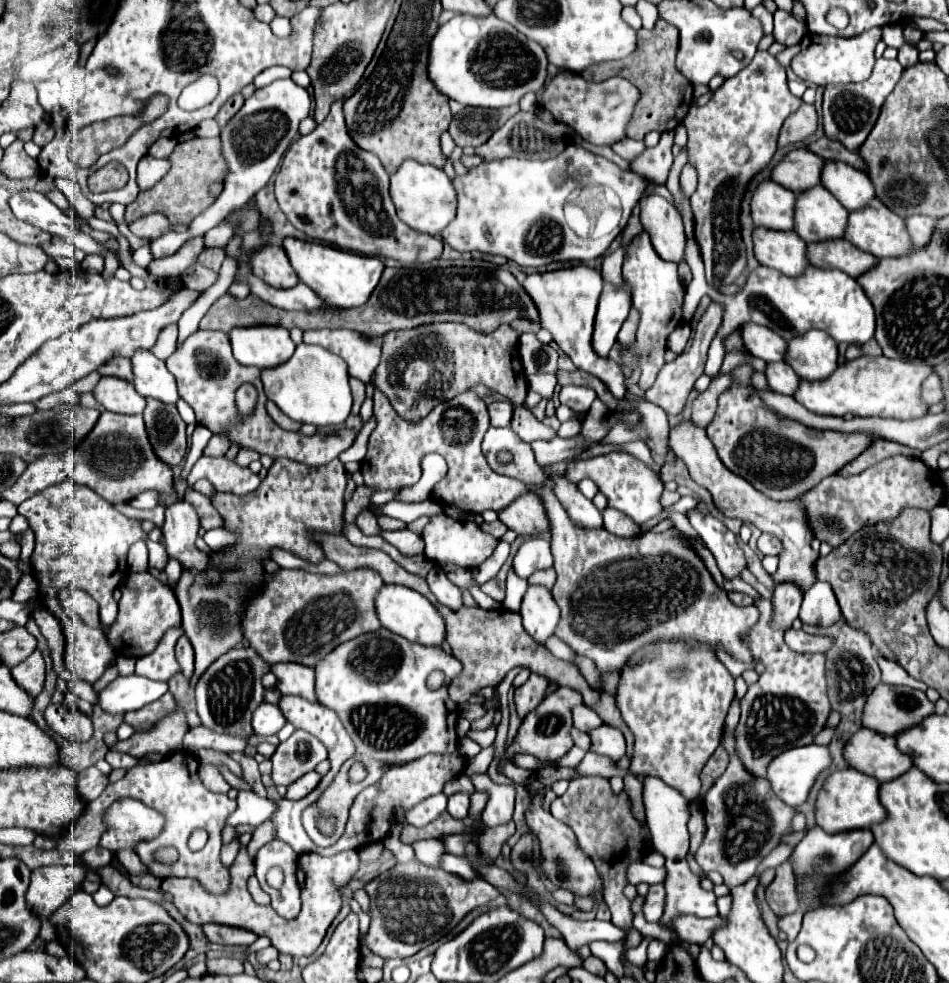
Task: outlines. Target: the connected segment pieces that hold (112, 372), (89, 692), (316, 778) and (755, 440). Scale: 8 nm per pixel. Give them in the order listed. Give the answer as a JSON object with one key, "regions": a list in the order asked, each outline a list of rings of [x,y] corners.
{"regions":[[[[123,357],[110,358],[106,364],[100,366],[98,370],[102,376],[120,376],[120,378],[128,378],[133,382],[134,376],[132,374],[131,362]]],[[[68,680],[68,688],[78,696],[78,698],[84,698],[84,700],[88,700],[88,702],[96,702],[96,692],[88,682],[84,682],[84,680]]],[[[308,772],[308,776],[302,776],[300,780],[296,780],[296,784],[288,786],[286,798],[288,800],[300,800],[300,798],[308,796],[318,786],[320,780],[322,780],[322,776],[318,772]]],[[[740,366],[732,372],[734,384],[718,400],[718,410],[708,426],[708,438],[716,446],[722,464],[748,480],[758,492],[770,500],[796,500],[812,490],[826,476],[836,474],[842,466],[856,460],[874,440],[870,432],[834,432],[834,430],[810,430],[794,420],[784,420],[762,408],[762,400],[756,396],[750,382],[752,368]]]]}

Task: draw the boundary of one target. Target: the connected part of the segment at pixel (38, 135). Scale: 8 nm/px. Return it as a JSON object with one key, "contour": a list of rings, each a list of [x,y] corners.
{"contour":[[[42,122],[42,124],[36,126],[36,132],[34,132],[34,138],[32,138],[32,140],[34,140],[34,144],[44,146],[44,144],[48,144],[52,138],[54,138],[54,128],[52,128],[52,124]]]}

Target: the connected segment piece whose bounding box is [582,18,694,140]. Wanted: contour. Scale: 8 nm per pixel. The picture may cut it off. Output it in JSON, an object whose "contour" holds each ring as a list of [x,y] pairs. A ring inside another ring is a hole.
{"contour":[[[658,18],[656,26],[652,30],[642,28],[638,32],[638,50],[636,50],[634,58],[630,56],[628,60],[612,60],[612,62],[604,62],[604,64],[592,64],[582,72],[582,78],[590,80],[590,82],[604,82],[614,76],[624,76],[640,90],[640,100],[634,106],[634,114],[626,128],[628,138],[642,140],[652,130],[658,130],[658,132],[674,130],[688,114],[692,98],[694,98],[692,84],[684,76],[680,76],[680,72],[676,72],[676,66],[674,66],[676,48],[678,48],[676,26]]]}

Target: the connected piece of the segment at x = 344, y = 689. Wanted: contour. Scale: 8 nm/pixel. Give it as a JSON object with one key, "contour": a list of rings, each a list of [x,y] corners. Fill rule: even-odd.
{"contour":[[[380,628],[342,642],[326,654],[314,670],[316,700],[338,714],[356,746],[352,760],[340,768],[334,788],[328,788],[326,798],[314,804],[314,814],[332,816],[340,830],[346,826],[346,814],[354,796],[384,776],[384,764],[408,764],[426,754],[452,754],[458,750],[454,730],[458,714],[448,698],[446,684],[460,674],[462,664],[440,646],[422,646]],[[434,670],[442,670],[446,676],[446,684],[440,690],[426,686],[426,678]],[[354,760],[360,760],[368,768],[368,776],[362,782],[348,780],[348,770]]]}

